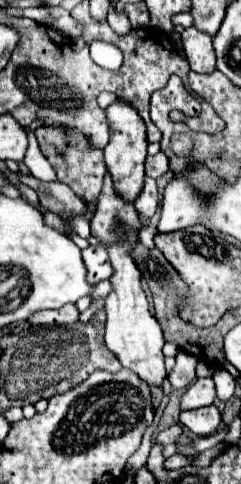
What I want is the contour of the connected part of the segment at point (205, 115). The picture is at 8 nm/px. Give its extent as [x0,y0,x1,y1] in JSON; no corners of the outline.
[173,99,225,134]

